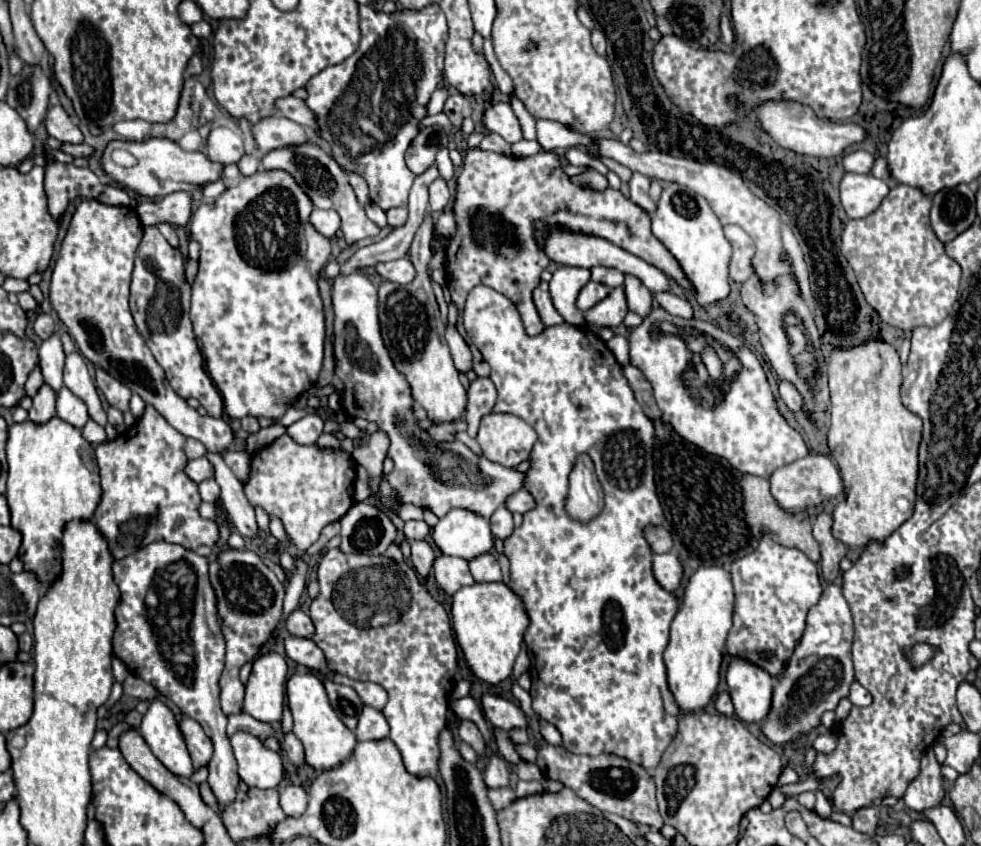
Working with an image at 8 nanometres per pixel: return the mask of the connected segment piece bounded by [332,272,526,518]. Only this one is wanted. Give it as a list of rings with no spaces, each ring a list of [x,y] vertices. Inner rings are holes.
[[[360,272],[338,274],[332,284],[332,304],[336,314],[336,376],[344,382],[344,412],[348,416],[374,420],[378,422],[380,430],[388,432],[388,456],[394,460],[394,470],[388,474],[388,482],[398,492],[398,500],[416,504],[420,508],[430,508],[438,518],[446,516],[452,508],[468,508],[484,518],[490,518],[512,494],[524,488],[526,474],[494,464],[484,456],[476,456],[458,440],[436,444],[424,430],[418,428],[410,408],[412,396],[408,382],[404,376],[400,376],[400,372],[396,372],[388,350],[384,348],[378,324],[378,296],[376,288],[366,276]]]

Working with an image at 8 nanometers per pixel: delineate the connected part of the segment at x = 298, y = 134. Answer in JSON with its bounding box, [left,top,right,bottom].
[250,116,308,154]

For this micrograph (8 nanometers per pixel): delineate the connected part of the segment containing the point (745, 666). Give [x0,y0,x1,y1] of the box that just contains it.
[726,656,774,722]

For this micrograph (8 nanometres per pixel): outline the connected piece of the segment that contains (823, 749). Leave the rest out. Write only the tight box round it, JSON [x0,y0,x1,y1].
[812,732,836,754]

